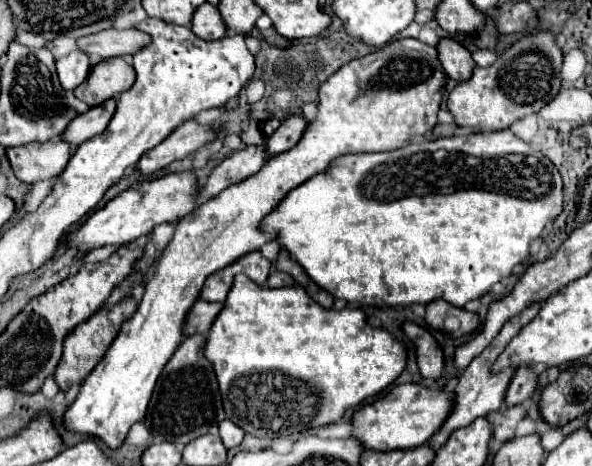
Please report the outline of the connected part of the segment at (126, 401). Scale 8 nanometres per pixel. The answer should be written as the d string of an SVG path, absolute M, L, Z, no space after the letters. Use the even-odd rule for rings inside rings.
M395 39L389 45L377 49L375 53L369 53L361 59L353 59L347 65L343 65L339 71L335 71L321 87L319 87L319 101L317 101L317 115L313 121L309 121L303 137L299 143L283 151L271 159L249 179L235 183L227 187L221 195L215 199L205 201L197 209L193 209L189 215L181 217L175 225L175 235L169 241L169 245L163 249L159 261L155 263L153 275L145 281L145 295L137 307L137 311L123 321L121 331L117 339L111 343L103 359L97 363L97 367L89 373L89 377L83 381L81 391L75 399L75 403L65 413L65 427L69 431L89 433L101 437L111 449L119 447L131 425L141 421L147 411L147 403L151 399L153 387L157 377L161 375L161 369L173 355L173 351L179 347L183 339L183 325L189 309L199 299L201 287L205 279L231 265L239 257L243 257L249 251L261 249L263 243L273 241L275 233L261 231L261 221L265 215L269 215L283 199L285 195L299 187L303 181L311 179L313 175L327 169L327 165L337 159L339 155L347 153L375 153L375 151L395 151L403 147L409 137L427 135L435 123L437 123L437 111L443 99L443 87L447 83L445 71L437 59L437 49L429 47L417 39Z

